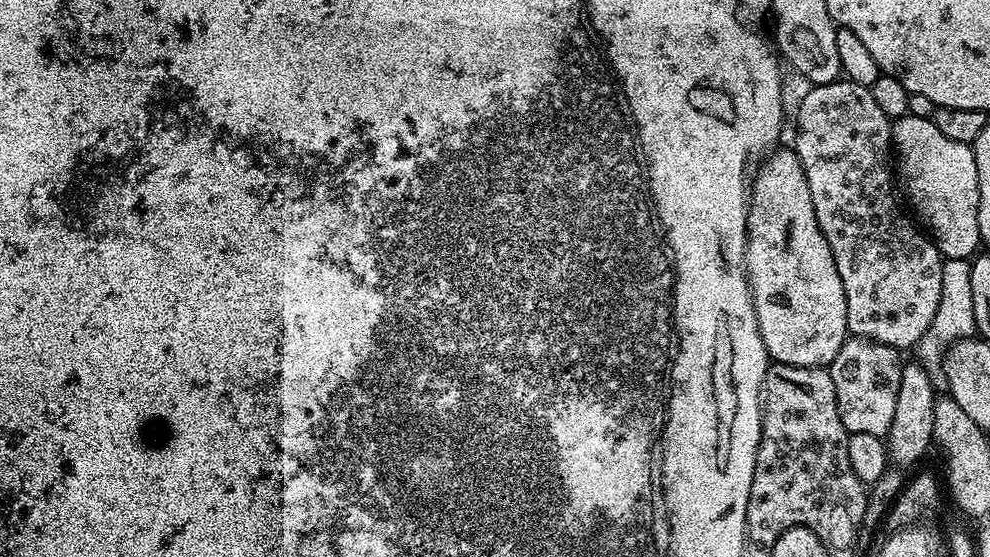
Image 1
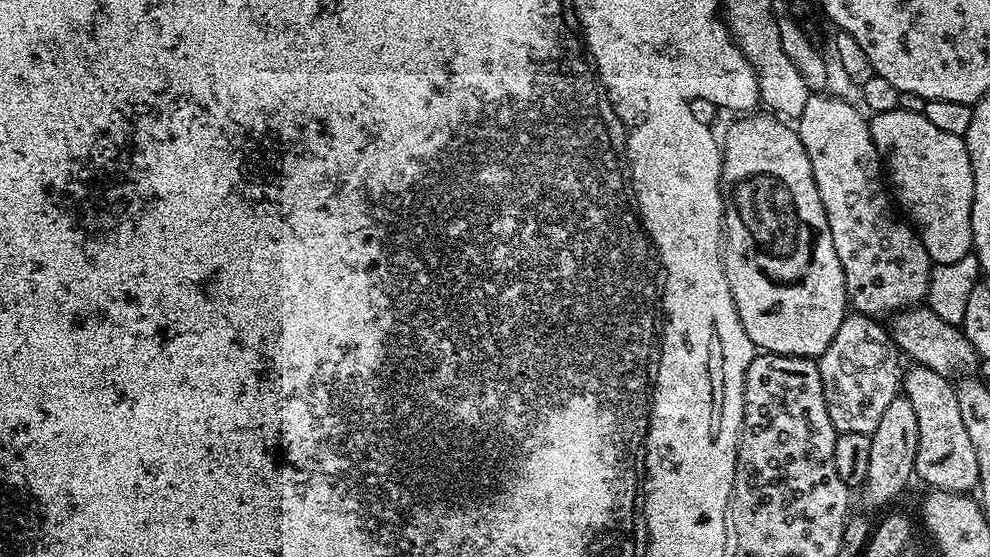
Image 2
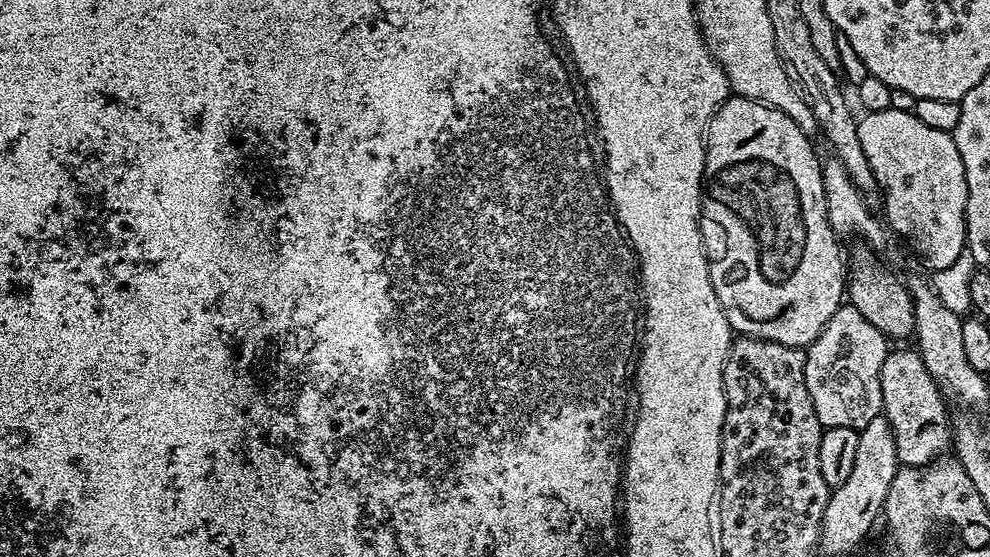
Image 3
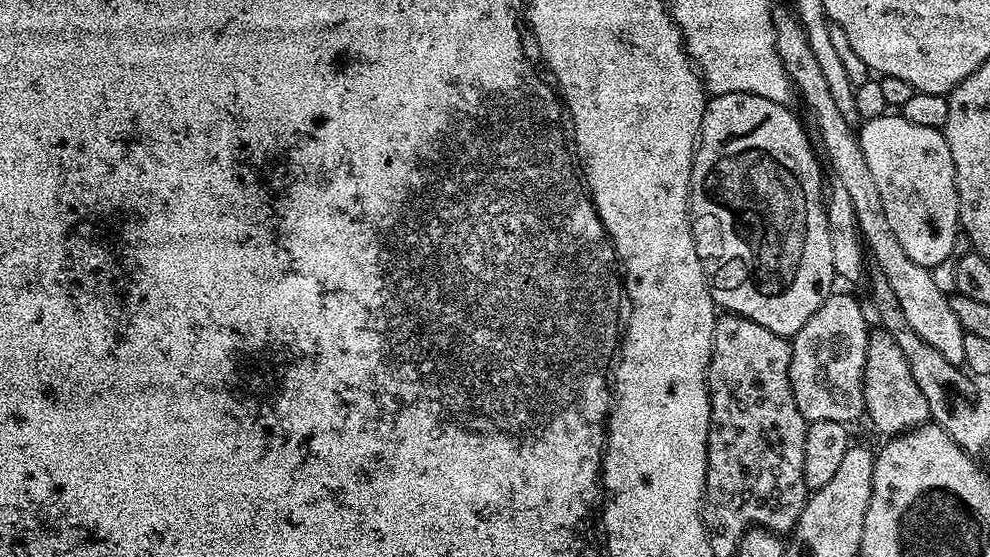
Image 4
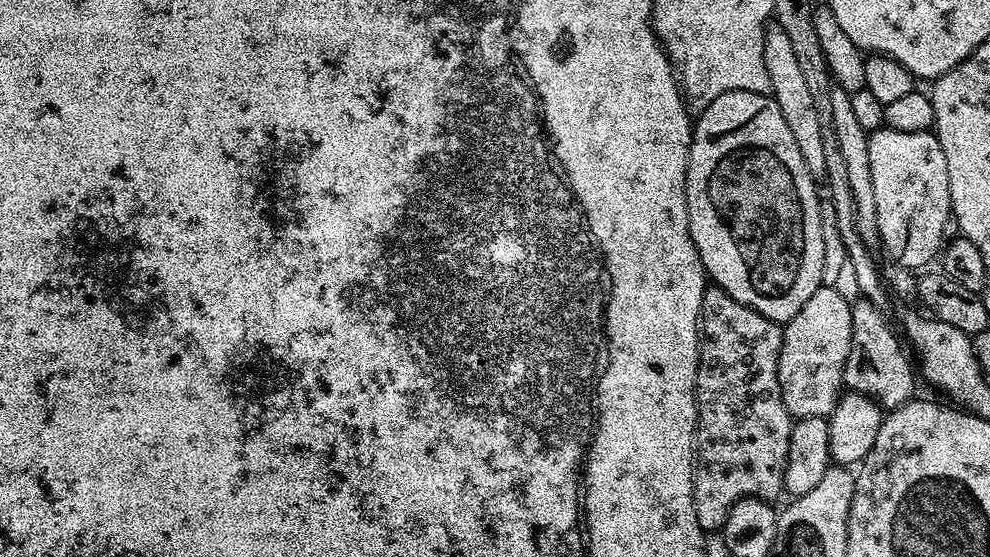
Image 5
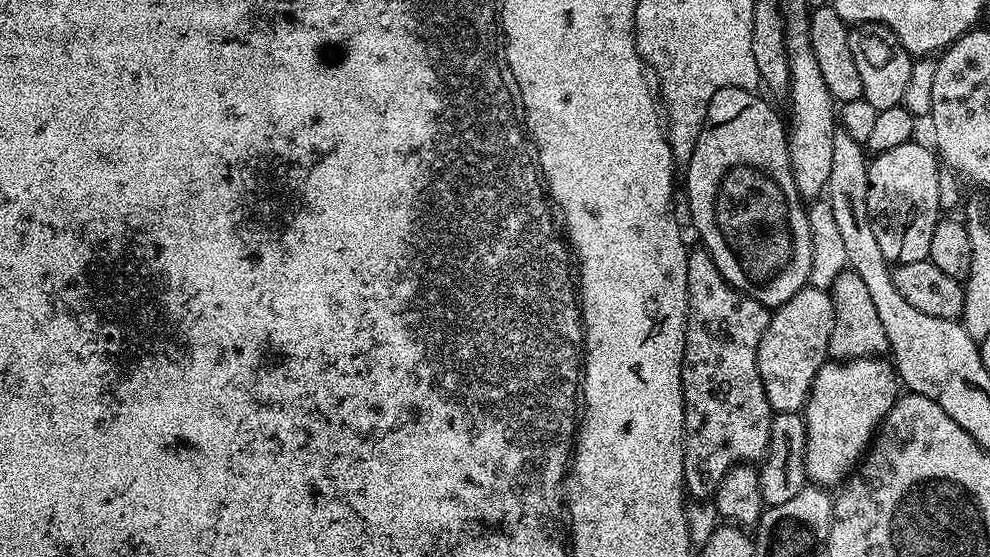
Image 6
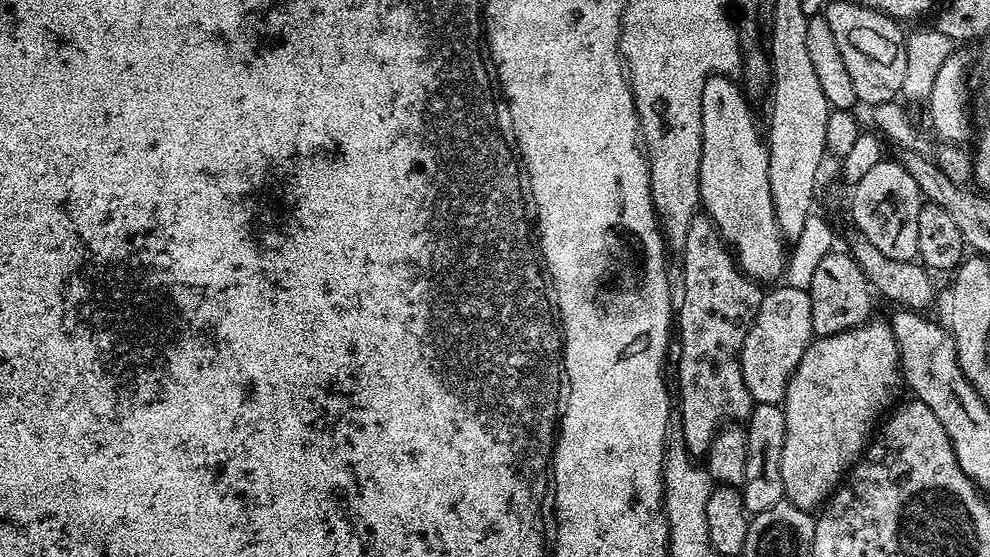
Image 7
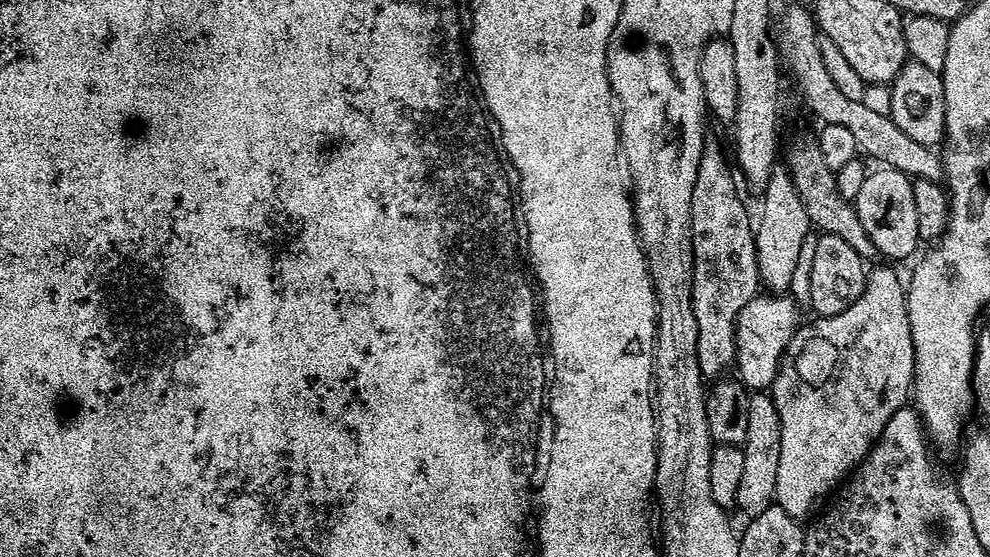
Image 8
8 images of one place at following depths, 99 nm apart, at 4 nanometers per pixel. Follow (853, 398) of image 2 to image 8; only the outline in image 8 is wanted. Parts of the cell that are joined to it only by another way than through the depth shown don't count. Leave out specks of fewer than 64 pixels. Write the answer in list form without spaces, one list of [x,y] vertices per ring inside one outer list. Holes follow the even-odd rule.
[[[758,294],[742,310],[736,318],[736,359],[735,371],[740,371],[739,383],[748,390],[768,390],[772,387],[772,379],[784,357],[786,346],[796,332],[797,303],[788,294]]]

